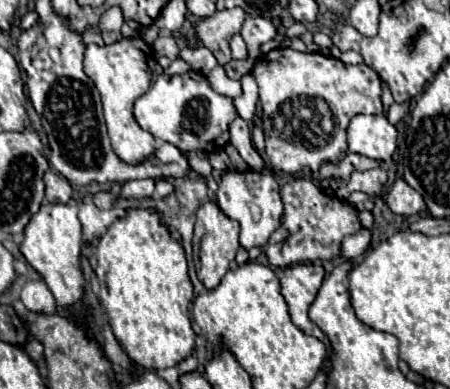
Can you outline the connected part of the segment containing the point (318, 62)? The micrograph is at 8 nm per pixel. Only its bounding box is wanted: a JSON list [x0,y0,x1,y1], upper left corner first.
[252,47,384,173]

